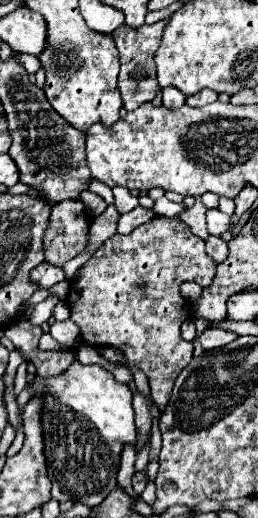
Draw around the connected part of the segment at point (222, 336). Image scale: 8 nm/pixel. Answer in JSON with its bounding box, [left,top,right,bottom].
[201,327,239,349]

